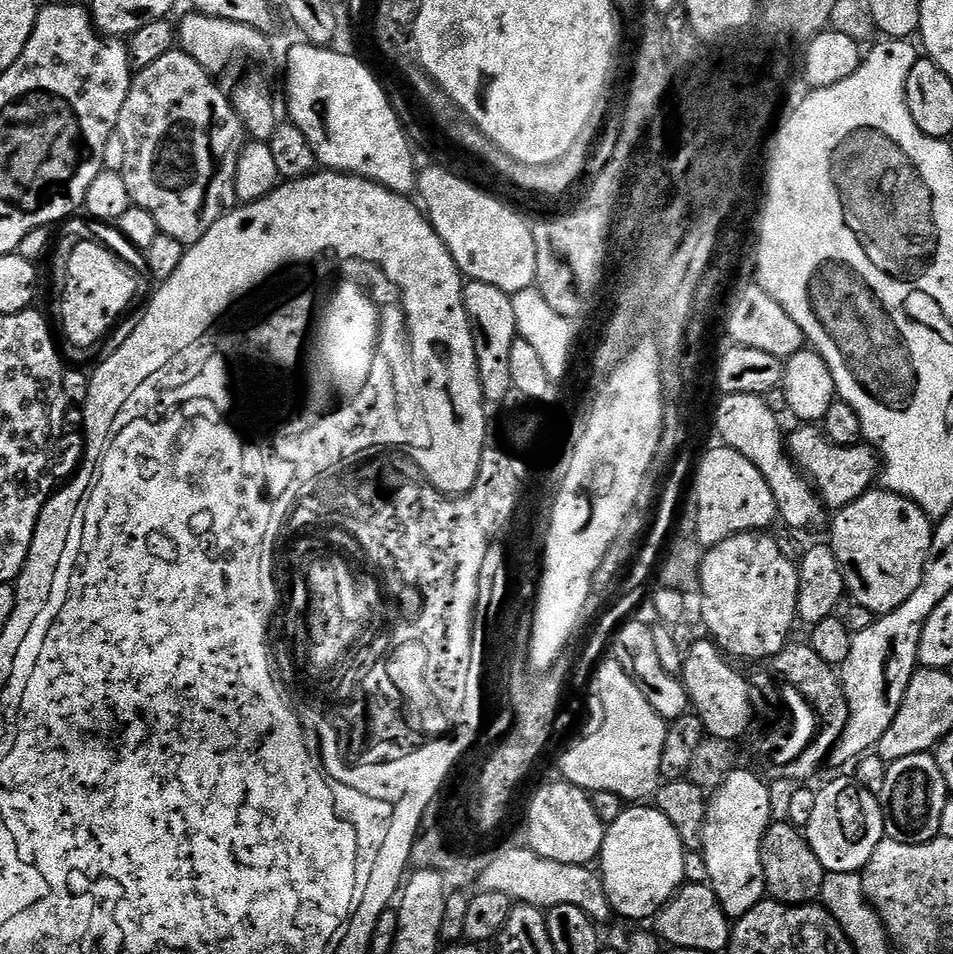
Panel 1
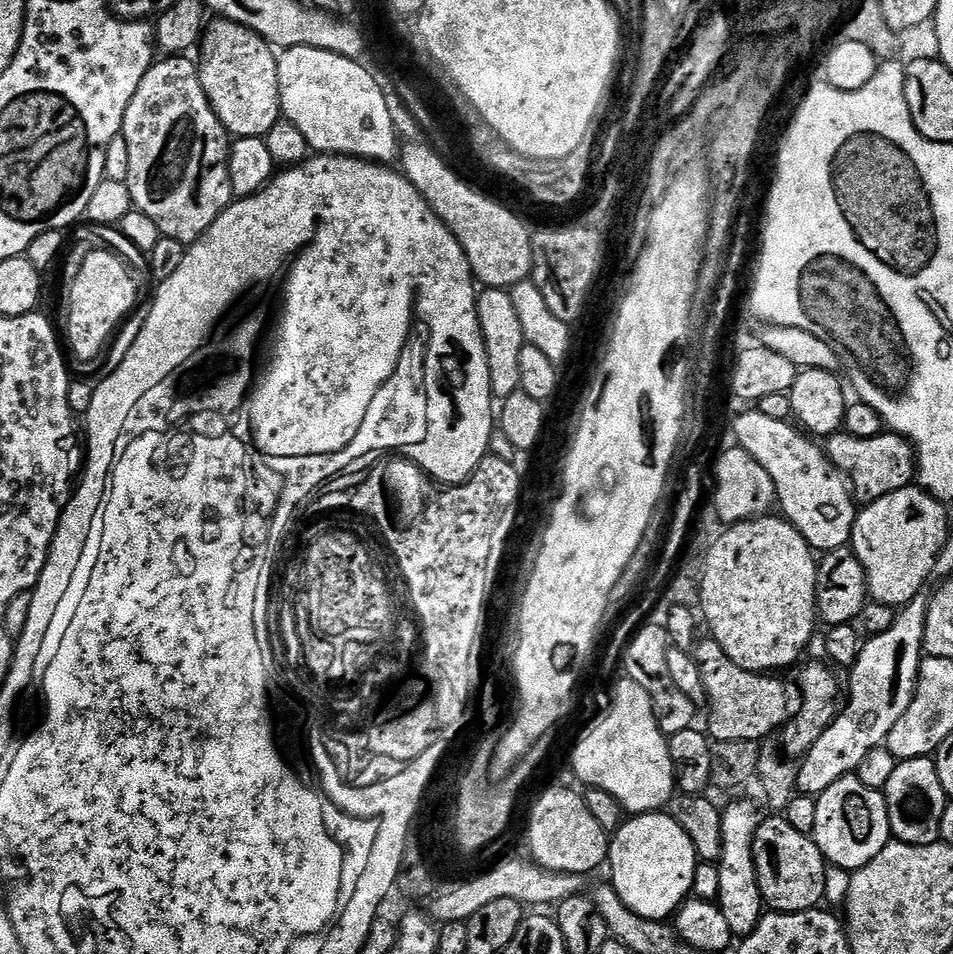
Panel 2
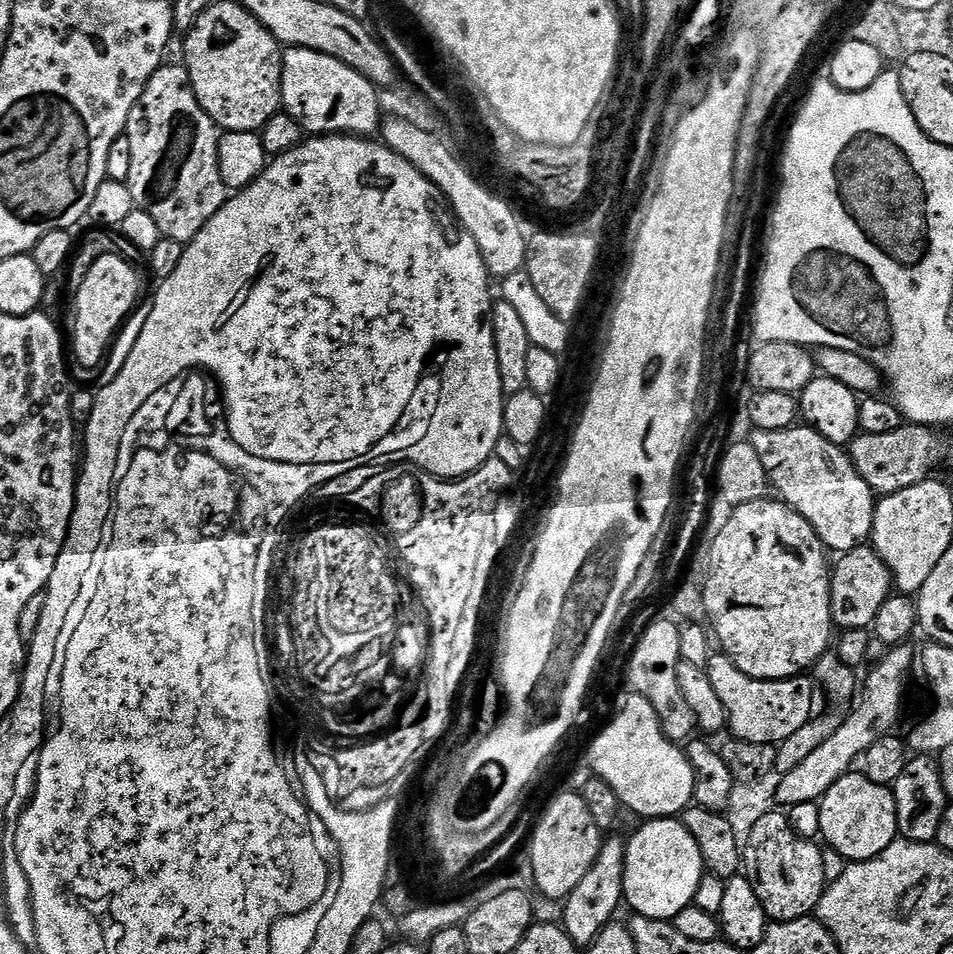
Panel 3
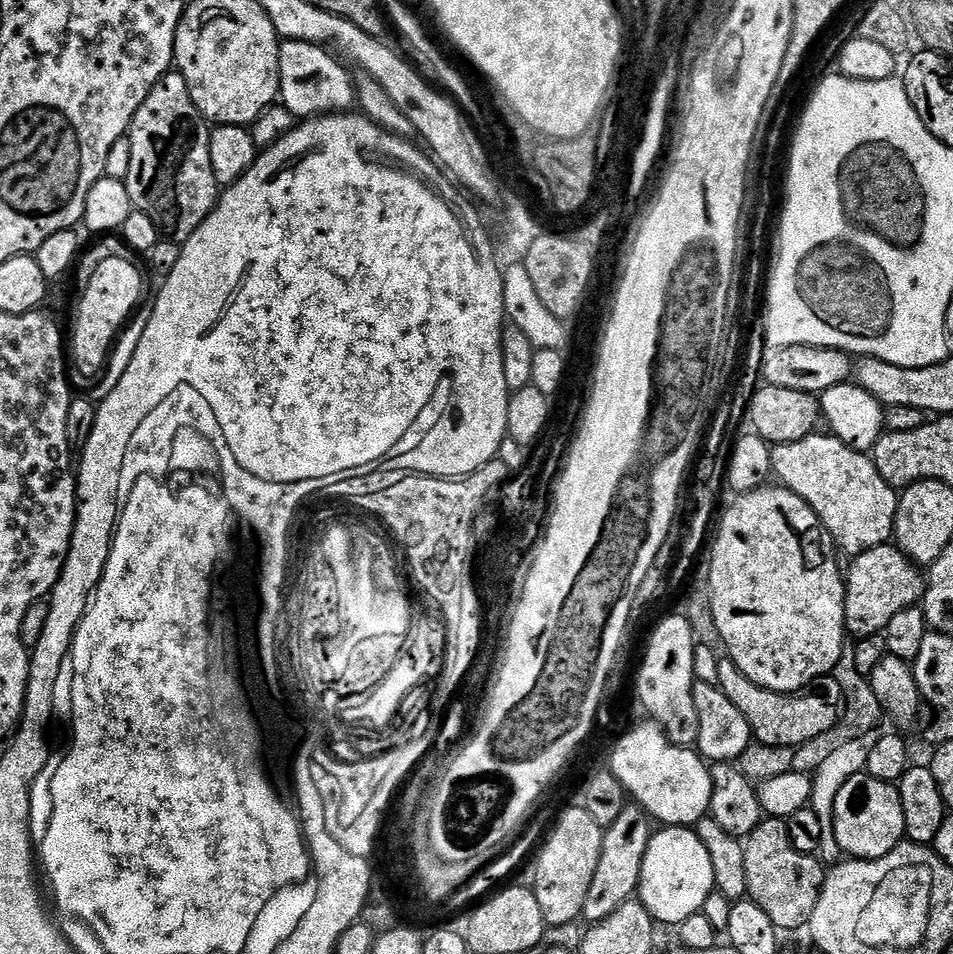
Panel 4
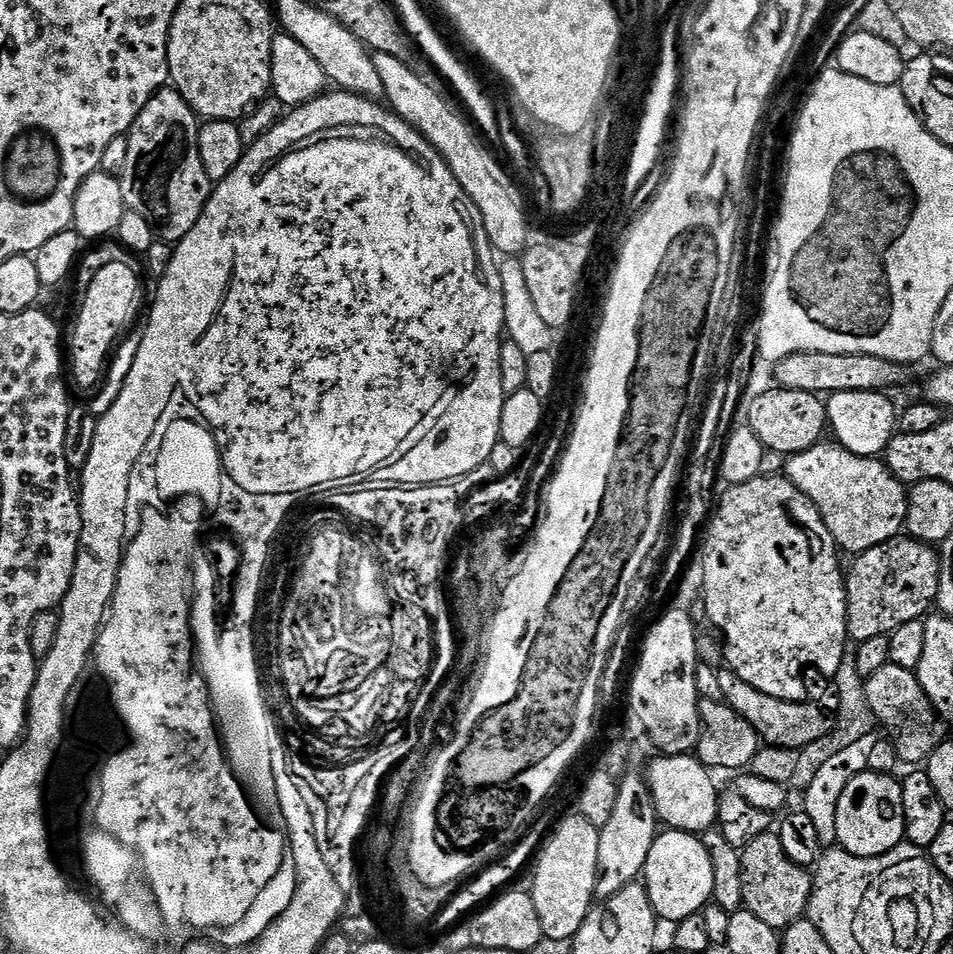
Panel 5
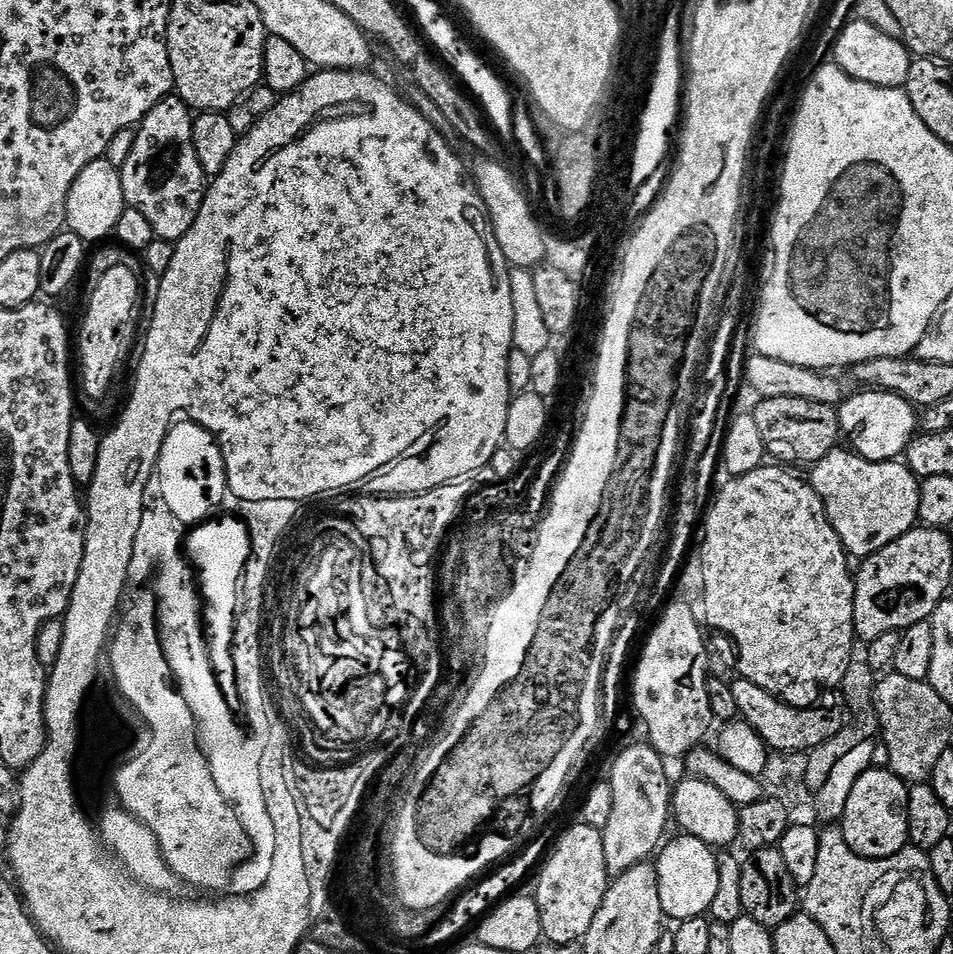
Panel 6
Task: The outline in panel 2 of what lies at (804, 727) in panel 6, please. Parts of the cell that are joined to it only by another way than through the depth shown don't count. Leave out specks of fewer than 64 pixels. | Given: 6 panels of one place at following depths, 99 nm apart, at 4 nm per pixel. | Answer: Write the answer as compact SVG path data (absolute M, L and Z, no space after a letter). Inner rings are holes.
M702 639L695 645L694 655L702 674L708 728L706 732L713 741L755 740L763 742L779 733L789 723L794 712L794 700L788 697L788 688L772 674L748 672L738 666L722 650L717 640Z

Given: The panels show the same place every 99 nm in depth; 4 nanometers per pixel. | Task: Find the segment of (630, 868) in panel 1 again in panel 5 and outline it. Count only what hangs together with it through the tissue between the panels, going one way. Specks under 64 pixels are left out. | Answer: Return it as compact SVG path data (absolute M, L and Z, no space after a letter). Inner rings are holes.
M661 831L654 846L650 846L642 883L661 921L679 922L703 913L704 905L712 900L714 890L714 866L710 866L710 854L703 839L691 832Z

